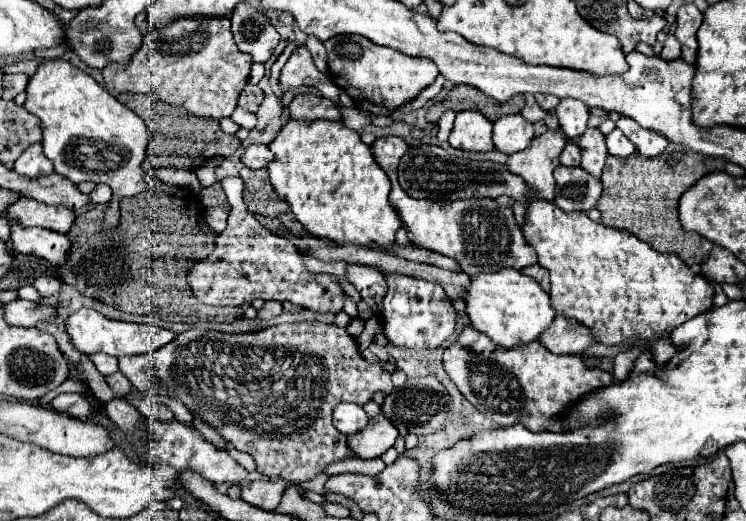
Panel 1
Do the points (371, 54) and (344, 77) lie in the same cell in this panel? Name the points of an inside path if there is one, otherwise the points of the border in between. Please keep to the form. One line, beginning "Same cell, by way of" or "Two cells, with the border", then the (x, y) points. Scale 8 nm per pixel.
Same cell, by way of (353, 74)

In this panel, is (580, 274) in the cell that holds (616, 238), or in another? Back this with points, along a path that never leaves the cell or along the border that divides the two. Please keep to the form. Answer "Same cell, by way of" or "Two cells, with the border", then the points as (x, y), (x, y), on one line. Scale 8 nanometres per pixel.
Same cell, by way of (584, 253)

